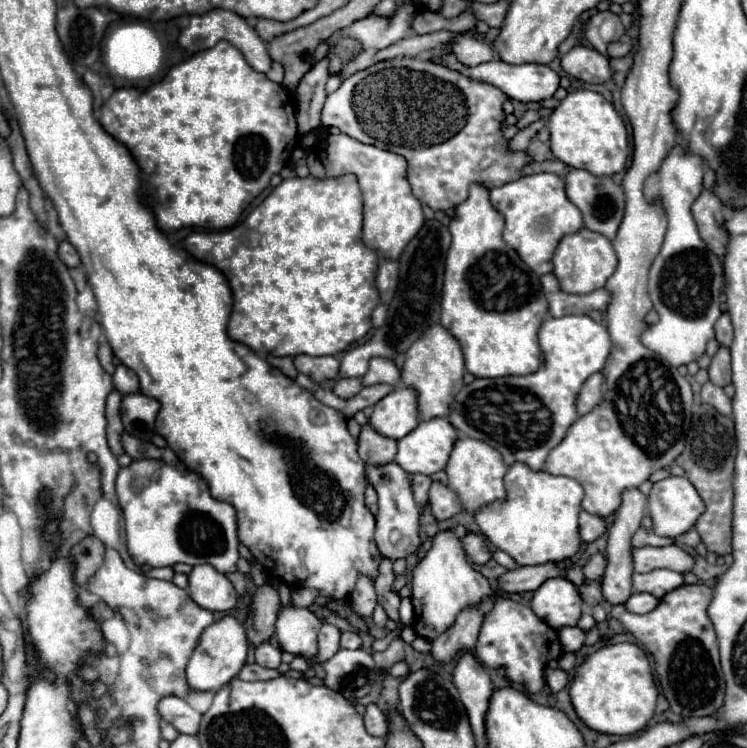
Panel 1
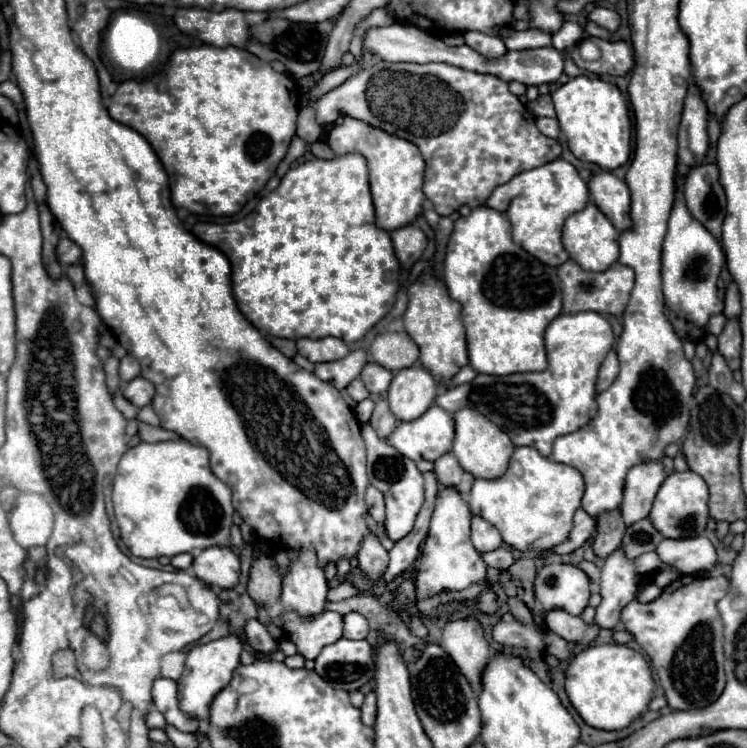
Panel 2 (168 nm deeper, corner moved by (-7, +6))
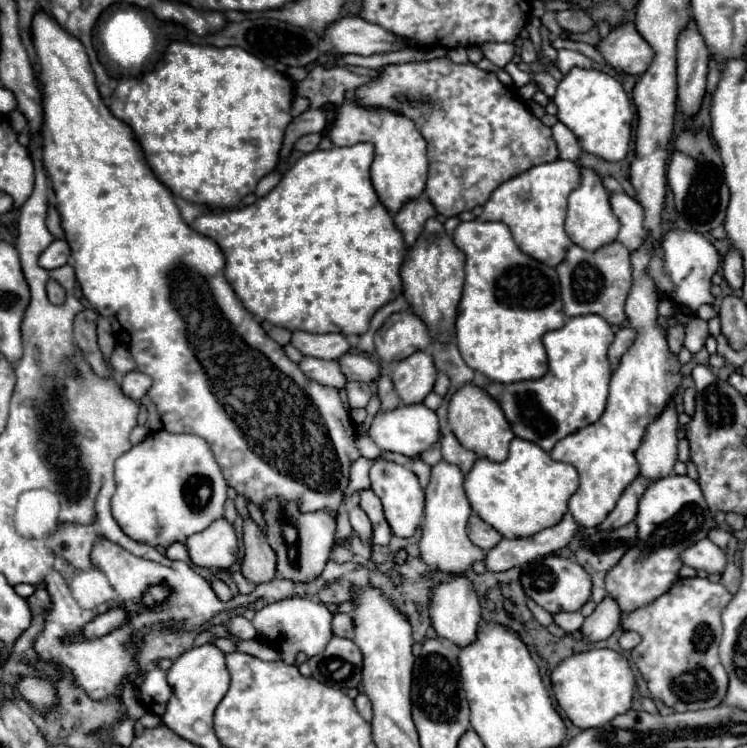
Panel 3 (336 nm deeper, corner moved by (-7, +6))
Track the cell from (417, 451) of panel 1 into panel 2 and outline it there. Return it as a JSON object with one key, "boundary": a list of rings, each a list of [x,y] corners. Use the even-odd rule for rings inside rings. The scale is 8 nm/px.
{"boundary":[[[431,406],[423,416],[411,422],[399,422],[387,444],[397,448],[411,460],[435,462],[441,454],[451,450],[455,436],[453,416],[439,406]]]}

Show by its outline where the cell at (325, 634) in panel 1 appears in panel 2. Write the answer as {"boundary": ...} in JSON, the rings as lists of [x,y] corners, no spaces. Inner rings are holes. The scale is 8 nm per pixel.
{"boundary":[[[325,610],[319,618],[299,618],[299,614],[281,614],[275,624],[295,642],[305,660],[315,660],[323,646],[337,642],[343,634],[343,618]]]}

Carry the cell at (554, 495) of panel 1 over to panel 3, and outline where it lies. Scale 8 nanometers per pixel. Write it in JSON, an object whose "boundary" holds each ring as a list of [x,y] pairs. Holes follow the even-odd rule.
{"boundary":[[[513,438],[509,458],[505,462],[477,458],[471,474],[465,476],[463,488],[471,508],[479,518],[495,526],[503,538],[529,538],[561,522],[569,508],[569,498],[579,488],[579,474],[571,464],[555,462],[533,442]]]}

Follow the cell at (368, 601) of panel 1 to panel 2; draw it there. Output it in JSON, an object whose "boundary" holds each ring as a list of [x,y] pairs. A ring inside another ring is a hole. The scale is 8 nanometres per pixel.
{"boundary":[[[367,534],[367,538],[363,538],[361,542],[357,560],[367,580],[379,580],[387,570],[389,552],[381,546],[381,542],[373,534]]]}

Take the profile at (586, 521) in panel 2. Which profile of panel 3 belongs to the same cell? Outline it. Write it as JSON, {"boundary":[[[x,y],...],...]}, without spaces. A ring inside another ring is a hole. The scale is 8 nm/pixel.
{"boundary":[[[565,514],[557,526],[541,530],[531,538],[515,538],[515,540],[503,538],[499,546],[487,552],[485,566],[491,572],[503,572],[515,566],[523,566],[535,558],[553,554],[569,546],[571,540],[577,536],[577,532],[579,532],[579,524],[573,520],[571,514]]]}

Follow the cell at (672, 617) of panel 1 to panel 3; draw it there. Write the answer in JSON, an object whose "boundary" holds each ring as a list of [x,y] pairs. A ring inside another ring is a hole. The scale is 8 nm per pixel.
{"boundary":[[[679,578],[663,596],[631,612],[621,612],[621,628],[641,634],[639,646],[633,648],[633,662],[647,680],[653,698],[663,700],[677,712],[705,710],[721,704],[727,692],[727,672],[719,660],[719,642],[723,634],[721,610],[731,600],[731,592],[721,582],[711,582],[709,578]]]}

